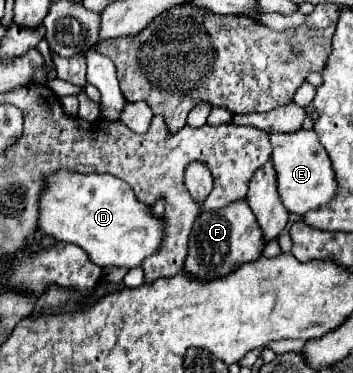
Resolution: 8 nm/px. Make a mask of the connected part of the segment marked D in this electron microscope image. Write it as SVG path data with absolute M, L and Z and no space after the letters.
M59 169L45 177L43 191L39 195L39 221L37 227L43 235L57 241L79 245L89 259L99 267L139 267L141 261L153 255L163 241L163 221L149 213L149 207L139 203L133 189L119 177L113 175L81 175L75 171Z

